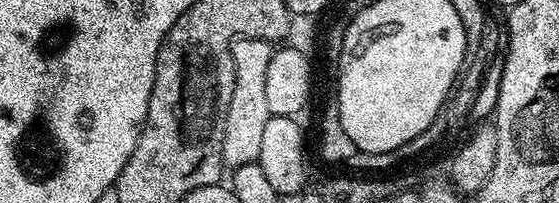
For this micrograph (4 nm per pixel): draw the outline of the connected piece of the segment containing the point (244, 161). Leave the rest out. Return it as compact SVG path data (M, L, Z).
M234 39L233 64L235 65L235 89L231 89L231 105L227 109L227 121L223 129L222 164L236 169L256 163L263 149L263 129L269 120L267 109L267 65L271 65L274 44L262 39Z

